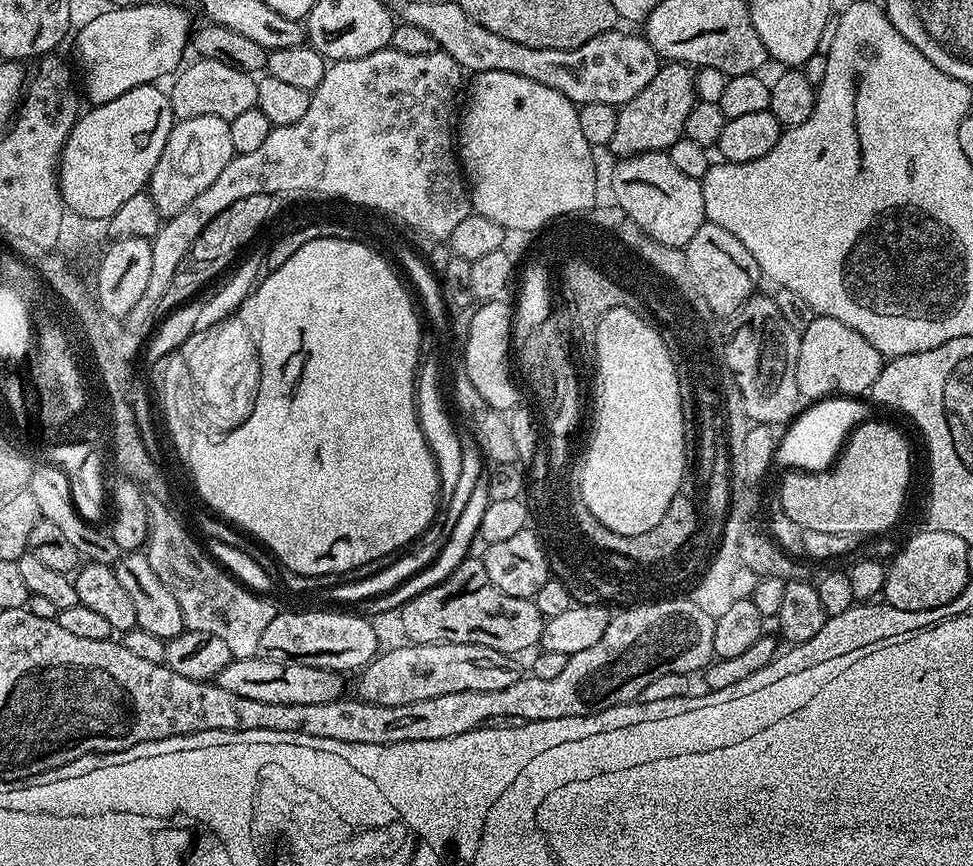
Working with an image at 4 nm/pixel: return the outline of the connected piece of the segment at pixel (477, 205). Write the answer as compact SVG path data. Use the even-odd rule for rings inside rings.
M481 72L475 77L472 93L468 96L468 105L464 108L464 117L458 120L458 159L467 183L470 185L470 199L475 215L490 218L490 222L498 222L503 228L518 230L521 234L532 234L535 228L543 224L551 225L561 217L588 211L597 203L596 200L596 160L594 149L586 142L582 129L578 127L578 108L558 90L550 90L550 86L542 86L542 82L530 82L530 78L522 78L518 74L502 74L501 72Z

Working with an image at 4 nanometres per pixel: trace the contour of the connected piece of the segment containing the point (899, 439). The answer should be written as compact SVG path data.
M894 421L870 423L855 433L852 453L837 472L789 475L784 500L792 511L791 519L815 532L839 534L859 542L897 535L895 532L908 520L912 499L918 496L918 464L912 461L908 440Z

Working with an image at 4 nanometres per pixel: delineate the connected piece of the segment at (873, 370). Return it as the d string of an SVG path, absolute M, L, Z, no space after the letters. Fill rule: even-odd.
M816 316L810 326L800 333L800 345L798 346L797 360L797 388L801 397L805 401L813 402L823 400L825 397L859 397L864 392L867 393L872 387L872 383L878 378L882 367L882 357L858 330L850 330L838 318L826 318Z

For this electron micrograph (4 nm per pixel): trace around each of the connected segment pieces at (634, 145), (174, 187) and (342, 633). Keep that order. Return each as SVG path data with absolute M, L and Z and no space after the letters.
M661 63L648 85L638 90L630 102L619 105L618 126L614 129L614 138L606 146L607 151L612 151L616 158L623 158L637 156L639 152L667 150L684 135L686 118L690 118L690 110L697 103L693 69L687 64Z
M190 118L176 120L170 130L170 138L166 138L166 146L162 146L162 158L158 158L158 166L154 166L154 174L148 180L147 193L152 197L154 206L161 217L167 218L178 214L182 206L187 206L193 198L198 198L218 174L222 174L226 162L230 162L234 155L234 142L230 142L230 126L222 118Z
M278 612L274 618L274 621L270 622L269 626L266 626L266 630L262 632L262 638L259 639L259 646L261 655L270 658L282 658L283 661L300 661L313 663L314 666L327 666L327 667L351 667L358 666L360 668L365 667L371 659L374 660L377 650L377 642L380 639L380 634L376 632L373 624L367 617L350 615L347 612Z

